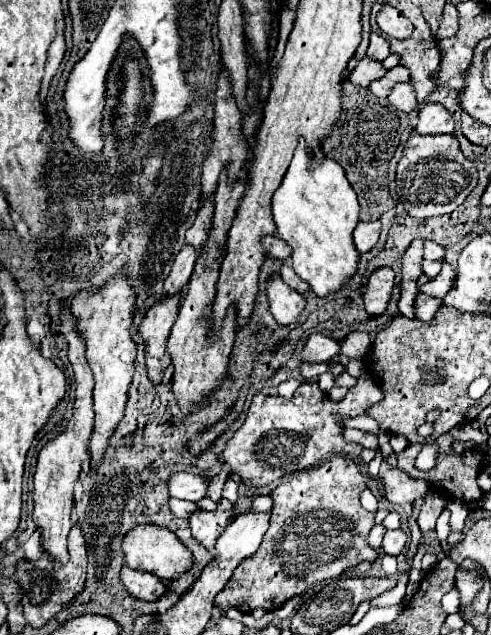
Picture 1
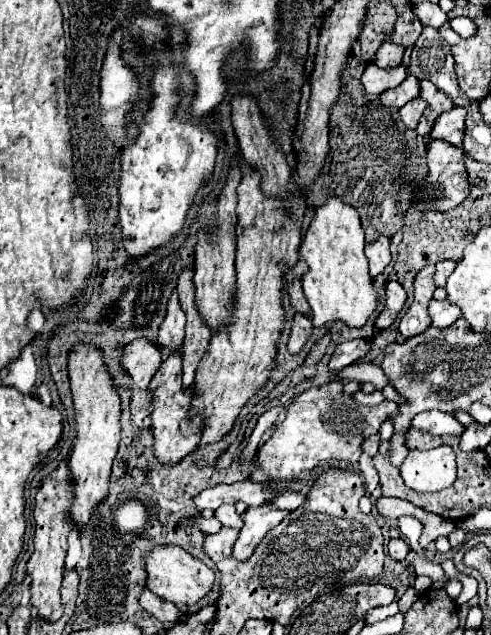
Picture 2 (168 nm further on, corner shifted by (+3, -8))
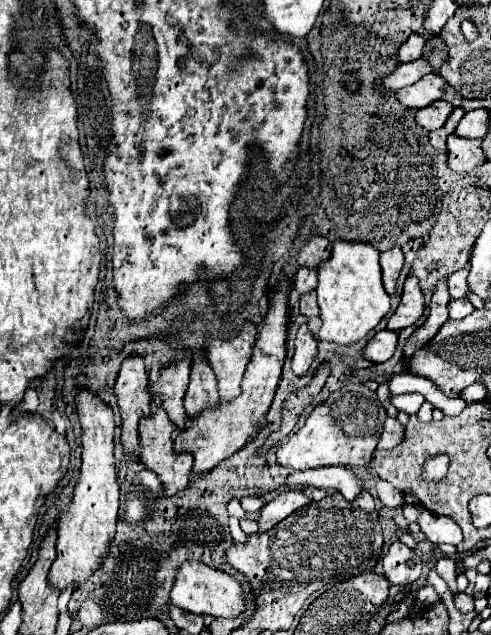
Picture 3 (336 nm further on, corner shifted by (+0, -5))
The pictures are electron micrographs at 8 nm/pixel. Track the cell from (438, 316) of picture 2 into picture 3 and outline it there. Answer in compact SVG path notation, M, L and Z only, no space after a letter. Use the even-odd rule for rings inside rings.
M459 298L459 300L451 300L451 314L449 314L449 318L453 318L453 320L461 320L461 318L465 318L467 314L471 314L475 308L473 308L473 304L469 302L469 298Z

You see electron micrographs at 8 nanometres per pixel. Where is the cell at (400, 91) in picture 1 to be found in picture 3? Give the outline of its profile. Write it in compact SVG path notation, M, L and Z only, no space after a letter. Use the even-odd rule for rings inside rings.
M443 100L443 102L433 102L433 106L419 108L415 118L419 126L431 126L431 130L439 130L447 122L451 112L453 112L453 104Z

